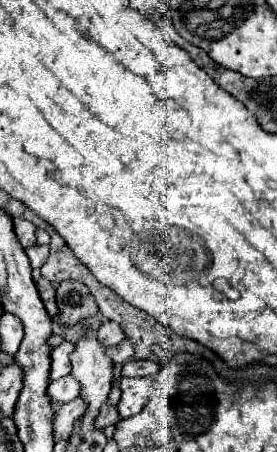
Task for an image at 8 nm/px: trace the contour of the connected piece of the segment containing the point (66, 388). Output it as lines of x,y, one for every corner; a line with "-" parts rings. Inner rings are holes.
63,376
49,384
47,394
53,404
67,404
79,396
79,384
75,384
75,380
71,380
71,376

